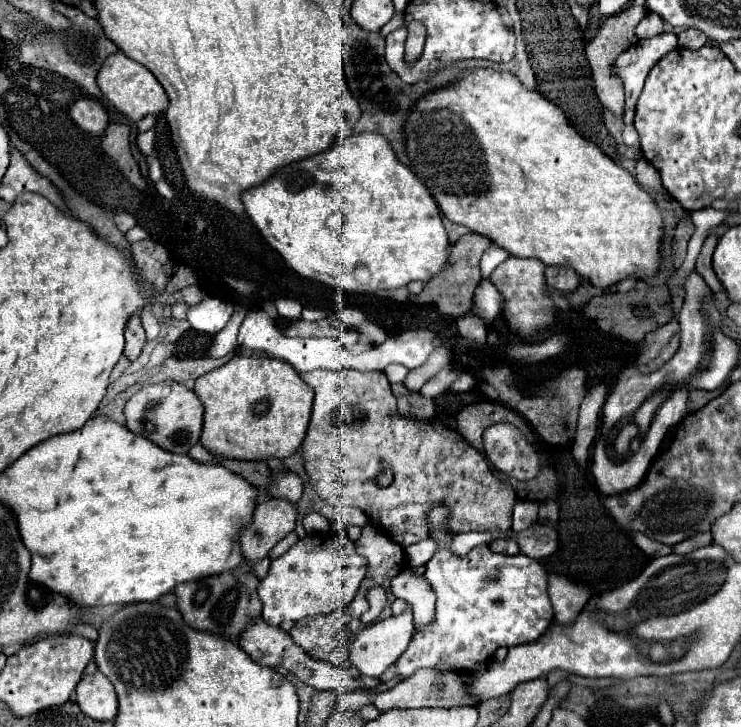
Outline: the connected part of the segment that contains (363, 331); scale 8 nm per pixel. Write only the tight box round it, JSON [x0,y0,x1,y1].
[358,325,386,345]

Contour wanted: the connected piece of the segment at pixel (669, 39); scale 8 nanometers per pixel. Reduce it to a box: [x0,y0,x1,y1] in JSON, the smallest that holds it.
[612,33,678,125]

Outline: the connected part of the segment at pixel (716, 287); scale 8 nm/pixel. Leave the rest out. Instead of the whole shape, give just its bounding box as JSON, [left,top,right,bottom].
[696,231,722,291]

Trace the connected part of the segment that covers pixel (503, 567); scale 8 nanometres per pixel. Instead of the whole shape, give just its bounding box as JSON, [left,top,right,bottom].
[396,505,554,677]

